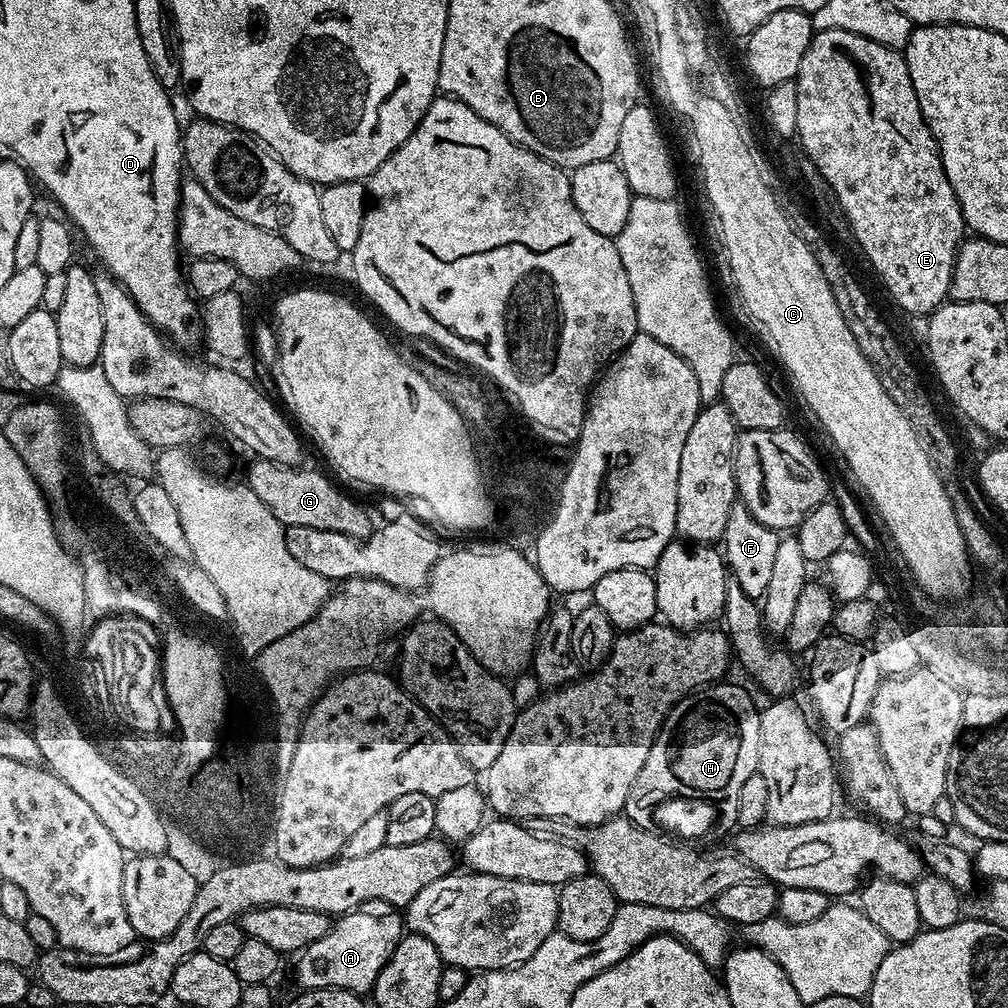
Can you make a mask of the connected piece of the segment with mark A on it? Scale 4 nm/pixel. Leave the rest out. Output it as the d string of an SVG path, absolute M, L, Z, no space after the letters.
M376 901L363 909L345 913L339 917L331 931L327 932L322 939L318 939L299 955L296 966L296 980L301 989L348 989L357 994L366 994L376 984L378 974L382 966L388 964L397 943L404 934L404 920L401 913L390 904Z

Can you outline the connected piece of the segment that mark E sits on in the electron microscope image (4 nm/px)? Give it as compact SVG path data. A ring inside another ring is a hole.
M846 30L816 32L802 58L802 66L798 70L794 83L798 90L796 136L798 141L800 140L801 146L804 147L803 155L814 162L814 166L822 172L823 178L826 178L830 186L834 188L849 226L852 228L855 243L860 243L865 258L872 263L873 270L880 275L881 282L888 287L888 292L896 299L898 307L905 308L908 314L916 313L928 316L935 312L941 304L949 299L956 249L965 239L966 225L958 198L950 186L950 178L946 178L946 170L942 166L942 158L940 157L940 148L936 145L936 140L928 129L928 123L925 122L922 110L918 106L918 94L910 82L910 70L906 66L903 55L897 49L887 48L878 42L862 38L858 34L850 34Z

